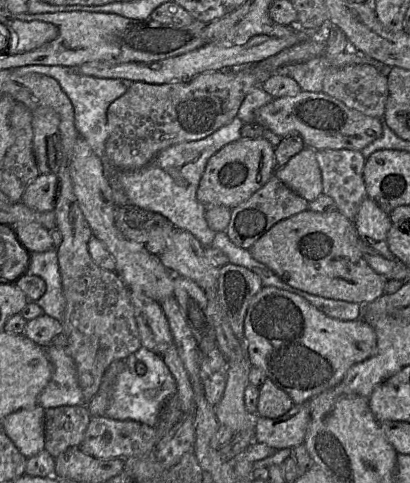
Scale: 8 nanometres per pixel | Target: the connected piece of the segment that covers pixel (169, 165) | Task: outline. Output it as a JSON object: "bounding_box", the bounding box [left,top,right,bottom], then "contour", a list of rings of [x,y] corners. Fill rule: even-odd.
{"bounding_box":[116,116,362,321],"contour":[[[236,116],[230,123],[222,126],[203,139],[171,145],[157,153],[155,157],[143,167],[117,172],[116,180],[122,186],[131,205],[163,215],[175,228],[188,231],[194,235],[204,247],[212,246],[220,249],[227,255],[229,263],[246,267],[256,273],[260,277],[263,286],[276,287],[297,294],[331,318],[342,321],[361,319],[362,305],[315,296],[291,287],[266,265],[254,259],[248,249],[236,246],[229,239],[226,231],[216,233],[209,228],[205,219],[207,208],[199,202],[196,197],[201,176],[203,175],[210,157],[227,144],[241,138],[241,128],[244,124],[245,123]]]}

